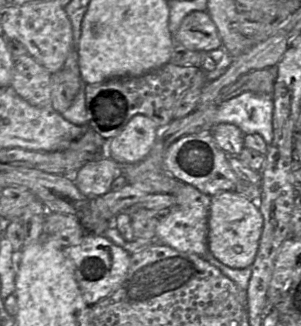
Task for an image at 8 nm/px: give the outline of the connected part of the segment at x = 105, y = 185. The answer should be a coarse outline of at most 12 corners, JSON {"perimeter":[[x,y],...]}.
{"perimeter":[[111,158],[86,163],[72,177],[87,198],[111,191],[122,166]]}

